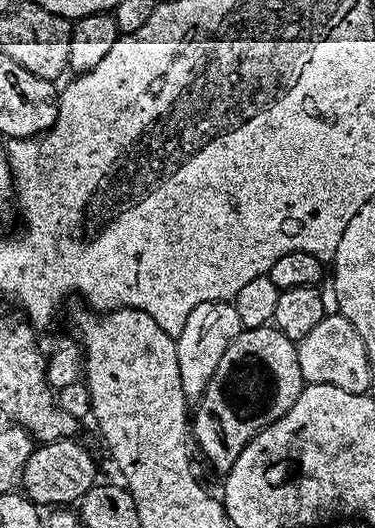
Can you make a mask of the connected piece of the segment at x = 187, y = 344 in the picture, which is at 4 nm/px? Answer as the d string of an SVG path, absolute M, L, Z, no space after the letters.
M213 301L200 303L192 315L188 315L188 323L184 323L184 331L177 337L176 359L180 363L180 383L184 387L187 398L201 398L203 391L214 378L220 359L224 359L224 351L243 330L240 315L236 315L236 307L230 301Z

